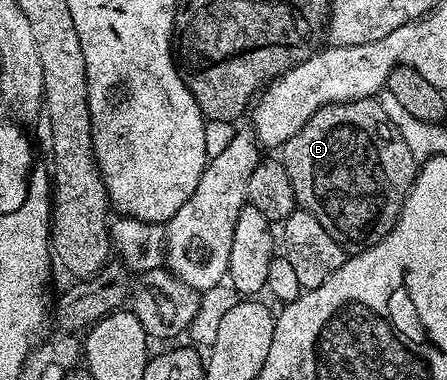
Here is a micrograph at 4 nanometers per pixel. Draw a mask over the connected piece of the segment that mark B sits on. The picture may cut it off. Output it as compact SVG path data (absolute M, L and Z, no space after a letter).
M373 97L321 107L295 137L280 148L279 158L291 179L296 206L310 211L346 253L365 251L387 237L401 216L401 207L419 170L419 161L411 149L407 149L407 141L403 141L391 117L383 113L381 102Z

